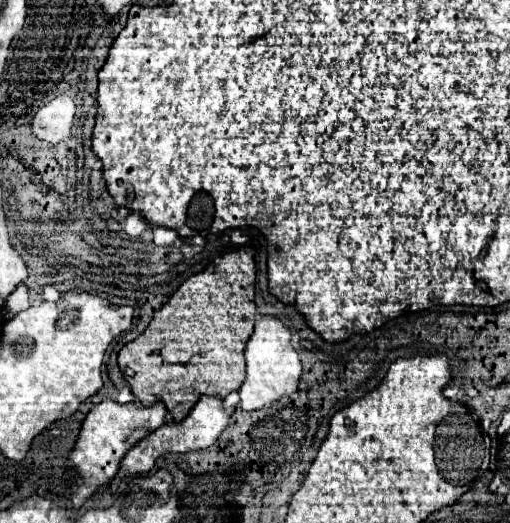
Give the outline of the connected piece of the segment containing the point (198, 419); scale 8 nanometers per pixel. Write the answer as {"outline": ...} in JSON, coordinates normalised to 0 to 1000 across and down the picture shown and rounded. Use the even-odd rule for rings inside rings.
{"outline":[[[402,755],[398,763],[390,763],[390,771],[371,786],[371,793],[359,805],[327,809],[327,813],[304,820],[300,828],[292,828],[288,839],[276,839],[265,855],[257,855],[237,881],[229,912],[241,916],[241,912],[265,908],[265,904],[288,904],[300,893],[304,878],[320,866],[327,866],[327,862],[363,866],[363,862],[375,862],[375,859],[386,862],[386,859],[414,855],[425,843],[425,836],[445,820],[445,813],[449,813],[449,793],[437,782],[437,759],[429,759],[429,755],[406,759]]]}

